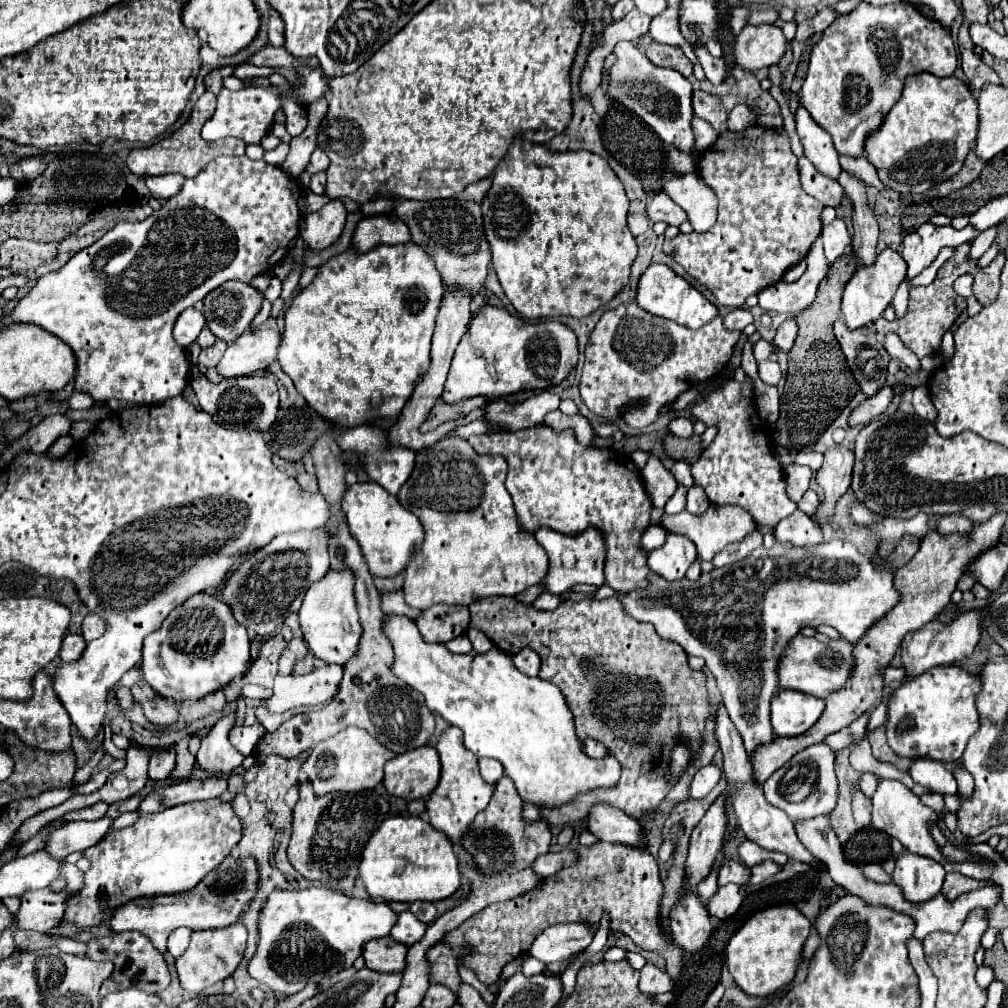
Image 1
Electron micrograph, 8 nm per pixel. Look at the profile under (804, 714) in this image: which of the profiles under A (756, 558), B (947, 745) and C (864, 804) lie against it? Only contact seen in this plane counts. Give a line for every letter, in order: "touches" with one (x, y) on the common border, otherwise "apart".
A: touches (770, 714)
B: apart
C: apart

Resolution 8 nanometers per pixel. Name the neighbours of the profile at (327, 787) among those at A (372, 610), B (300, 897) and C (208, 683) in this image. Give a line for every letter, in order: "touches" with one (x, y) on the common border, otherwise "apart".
A: touches (359, 728)
B: apart
C: apart

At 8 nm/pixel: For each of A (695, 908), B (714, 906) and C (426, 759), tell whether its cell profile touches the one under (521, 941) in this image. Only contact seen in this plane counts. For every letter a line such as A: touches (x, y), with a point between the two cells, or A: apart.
A: touches (678, 946)
B: apart
C: apart

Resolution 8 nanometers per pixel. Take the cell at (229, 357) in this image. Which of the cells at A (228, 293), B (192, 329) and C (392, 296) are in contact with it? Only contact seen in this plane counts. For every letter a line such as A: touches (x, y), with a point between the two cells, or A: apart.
A: touches (238, 336)
B: apart
C: touches (279, 347)

